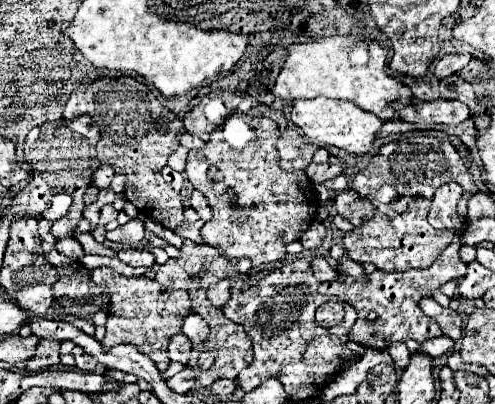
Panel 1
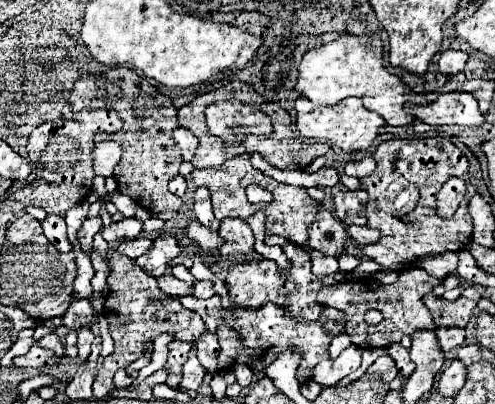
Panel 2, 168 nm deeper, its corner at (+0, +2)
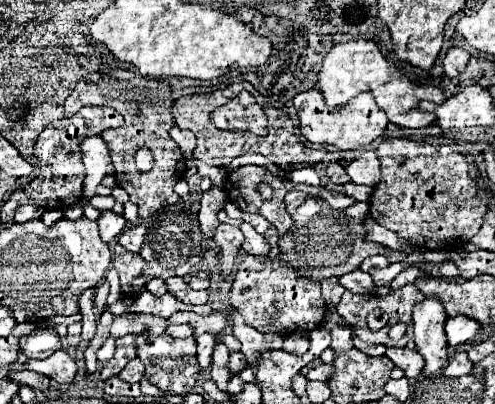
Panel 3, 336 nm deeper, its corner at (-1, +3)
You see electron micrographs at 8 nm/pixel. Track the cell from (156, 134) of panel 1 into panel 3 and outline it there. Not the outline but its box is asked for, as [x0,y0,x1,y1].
[65,69,185,217]

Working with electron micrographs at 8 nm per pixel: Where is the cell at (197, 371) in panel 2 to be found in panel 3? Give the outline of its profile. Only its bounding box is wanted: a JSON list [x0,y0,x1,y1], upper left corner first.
[197,335,217,373]

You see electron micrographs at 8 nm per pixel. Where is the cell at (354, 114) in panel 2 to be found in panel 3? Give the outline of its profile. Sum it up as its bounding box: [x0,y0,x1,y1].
[293,89,389,149]

